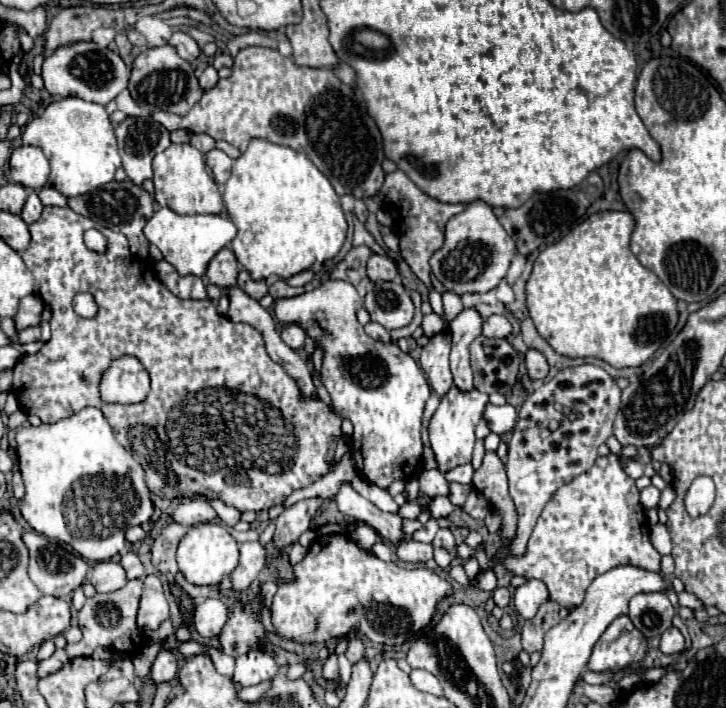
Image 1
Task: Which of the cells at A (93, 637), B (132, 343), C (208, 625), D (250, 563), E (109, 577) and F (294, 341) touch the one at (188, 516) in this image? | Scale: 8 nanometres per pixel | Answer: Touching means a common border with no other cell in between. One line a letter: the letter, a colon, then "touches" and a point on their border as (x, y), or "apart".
A: apart
B: touches (197, 496)
C: apart
D: apart
E: apart
F: apart

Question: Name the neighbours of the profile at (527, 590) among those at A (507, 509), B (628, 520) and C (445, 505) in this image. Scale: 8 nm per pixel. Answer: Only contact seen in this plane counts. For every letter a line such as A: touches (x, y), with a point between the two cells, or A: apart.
A: apart
B: touches (543, 583)
C: apart

